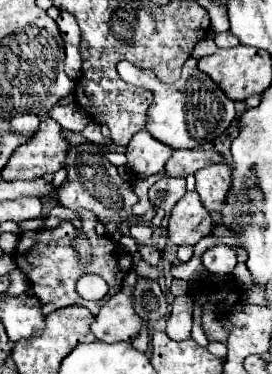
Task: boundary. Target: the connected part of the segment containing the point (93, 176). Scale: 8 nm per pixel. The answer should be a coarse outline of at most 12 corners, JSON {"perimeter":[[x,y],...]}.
{"perimeter":[[116,144],[70,146],[58,202],[100,222],[134,218],[138,196],[106,152]]}

